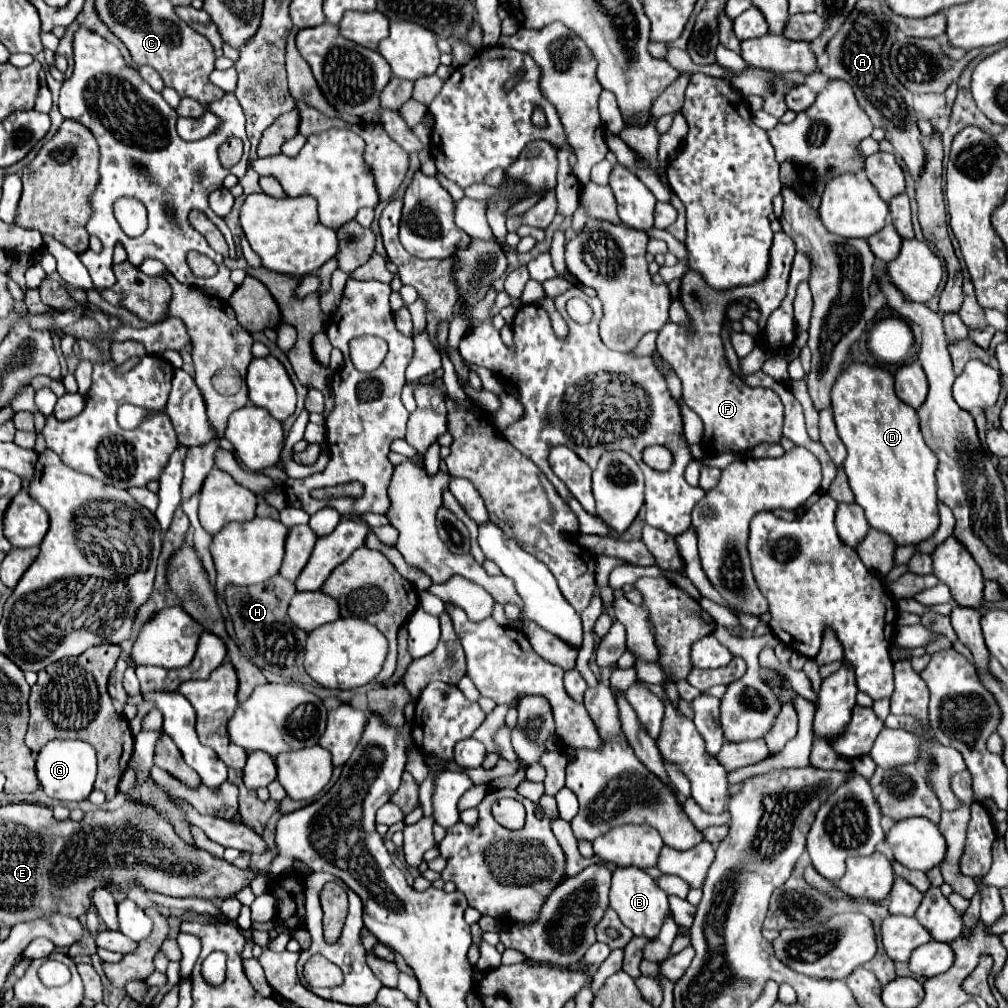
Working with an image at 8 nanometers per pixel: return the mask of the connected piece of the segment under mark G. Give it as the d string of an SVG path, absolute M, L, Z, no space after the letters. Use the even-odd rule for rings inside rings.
M49 741L37 755L37 777L45 793L59 801L83 801L93 791L97 775L95 749L87 741Z

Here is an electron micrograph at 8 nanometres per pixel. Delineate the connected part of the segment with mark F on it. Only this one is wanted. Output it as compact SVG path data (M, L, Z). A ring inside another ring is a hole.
M783 231L775 233L773 247L771 247L771 263L769 275L763 283L753 287L737 287L733 291L713 291L707 287L703 277L695 271L689 271L681 279L681 303L691 319L691 327L683 327L679 323L667 323L657 337L657 351L671 363L673 371L679 375L683 383L683 399L691 411L695 411L705 425L703 435L703 449L707 455L717 455L713 447L713 439L723 439L727 449L733 453L749 451L759 443L779 443L781 427L783 427L783 403L779 395L771 389L751 389L743 379L733 379L733 371L729 369L727 355L721 338L721 328L727 307L743 297L751 297L757 305L761 317L758 325L764 329L767 317L781 305L787 291L789 271L795 257L795 243L791 237L783 235ZM775 249L775 253L773 253ZM763 291L763 297L759 297Z

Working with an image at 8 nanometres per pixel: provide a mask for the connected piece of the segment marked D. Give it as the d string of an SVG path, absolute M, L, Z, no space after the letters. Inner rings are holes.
M849 363L835 379L835 385L831 389L831 401L837 433L847 449L845 473L849 477L849 485L855 493L857 503L865 511L869 525L877 531L891 535L897 545L919 545L923 539L929 539L939 527L935 493L937 457L923 441L917 411L897 399L893 389L893 375L877 365Z

